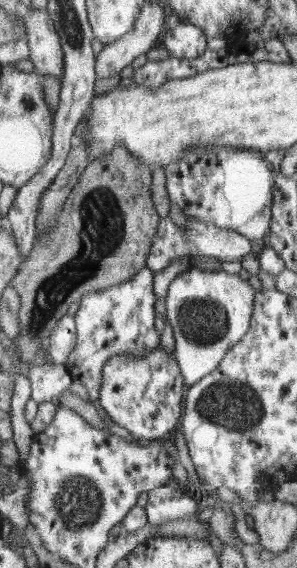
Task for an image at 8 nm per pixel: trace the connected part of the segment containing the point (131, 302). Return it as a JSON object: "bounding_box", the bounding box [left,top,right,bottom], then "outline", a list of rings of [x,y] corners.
{"bounding_box":[66,268,160,401],"outline":[[[149,268],[141,270],[132,279],[116,284],[103,290],[88,292],[80,301],[75,313],[78,339],[74,351],[70,354],[66,363],[69,372],[74,379],[78,378],[88,388],[92,401],[99,401],[100,390],[103,382],[104,364],[118,354],[134,354],[142,357],[151,349],[160,346],[160,333],[156,329],[156,295],[154,295],[154,272]]]}

